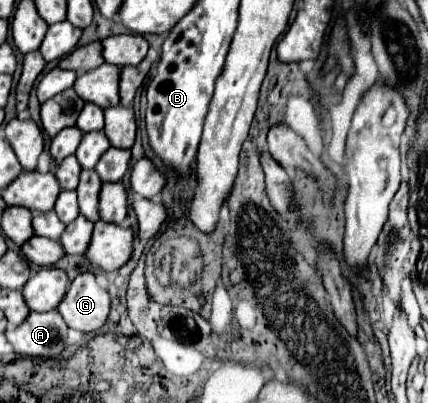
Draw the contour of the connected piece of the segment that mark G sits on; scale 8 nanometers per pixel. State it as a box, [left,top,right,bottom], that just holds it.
[57,273,109,331]

